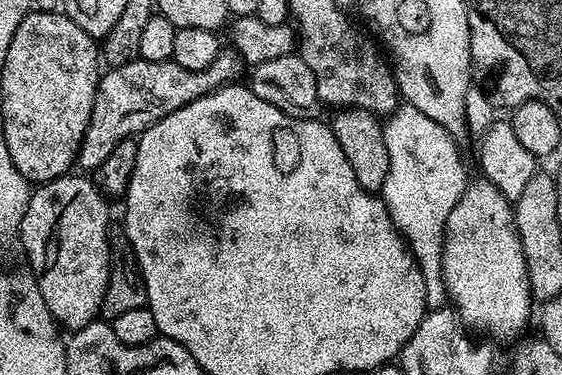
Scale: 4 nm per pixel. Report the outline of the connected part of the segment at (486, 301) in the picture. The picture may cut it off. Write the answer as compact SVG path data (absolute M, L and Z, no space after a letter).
M471 181L467 185L461 200L455 204L451 215L448 216L443 244L442 279L446 282L446 292L453 309L463 321L480 326L498 338L510 338L513 334L520 333L530 318L532 295L528 284L524 248L520 244L518 229L514 226L511 199L505 198L490 182L477 181Z

